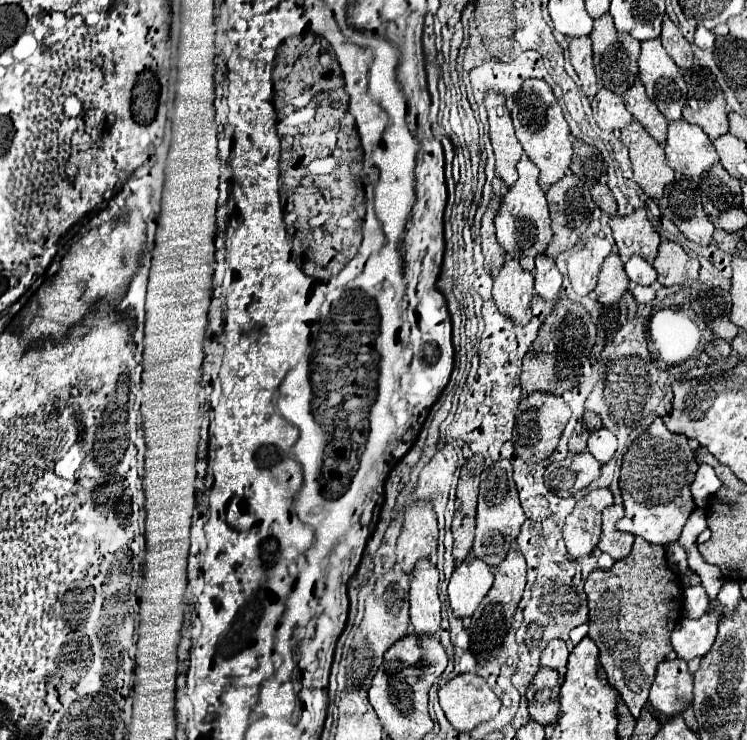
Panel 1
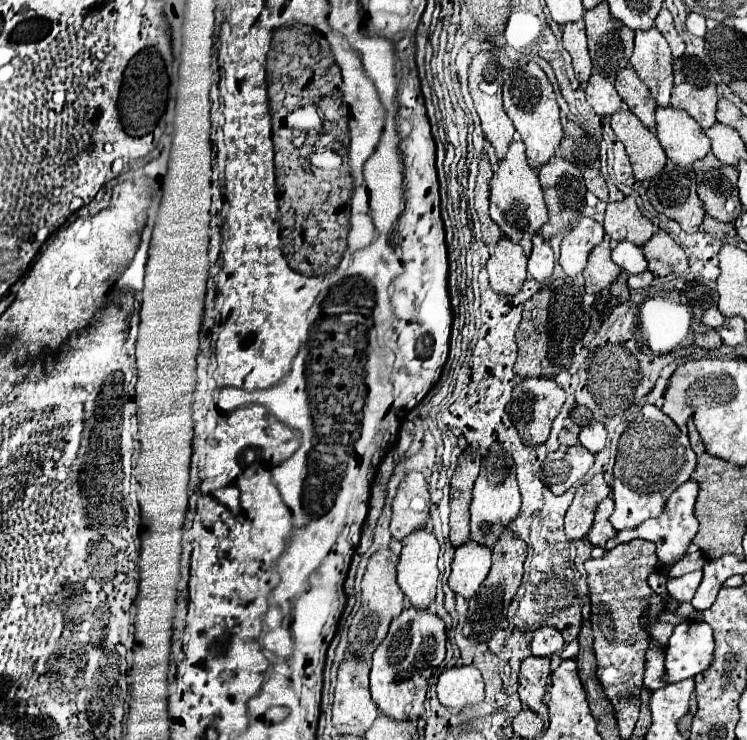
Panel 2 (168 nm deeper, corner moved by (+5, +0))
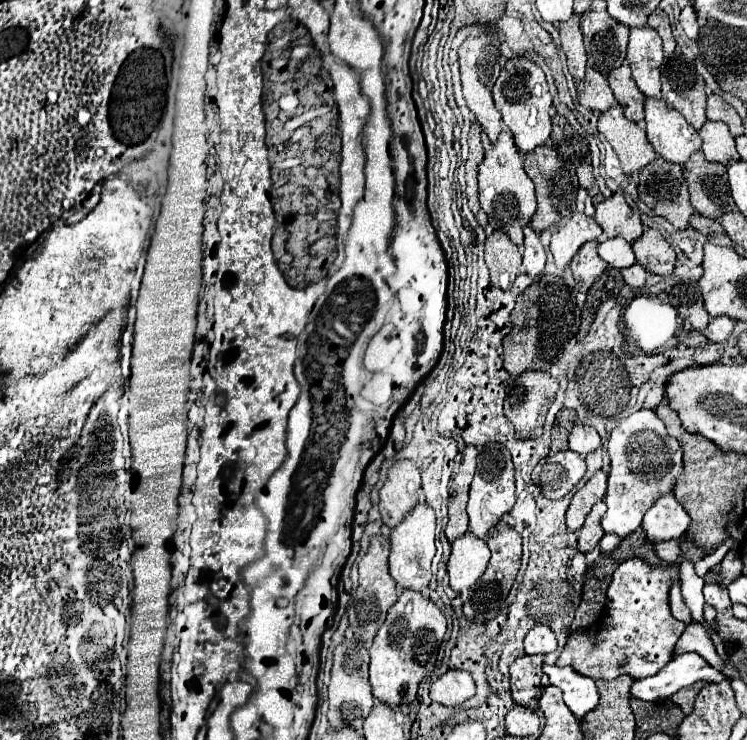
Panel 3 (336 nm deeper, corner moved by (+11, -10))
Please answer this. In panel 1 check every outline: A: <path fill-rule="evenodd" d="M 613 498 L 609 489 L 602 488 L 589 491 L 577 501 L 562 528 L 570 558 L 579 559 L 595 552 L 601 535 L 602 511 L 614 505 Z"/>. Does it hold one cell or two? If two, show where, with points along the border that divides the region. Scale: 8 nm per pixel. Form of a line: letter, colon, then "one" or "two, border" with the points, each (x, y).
A: one

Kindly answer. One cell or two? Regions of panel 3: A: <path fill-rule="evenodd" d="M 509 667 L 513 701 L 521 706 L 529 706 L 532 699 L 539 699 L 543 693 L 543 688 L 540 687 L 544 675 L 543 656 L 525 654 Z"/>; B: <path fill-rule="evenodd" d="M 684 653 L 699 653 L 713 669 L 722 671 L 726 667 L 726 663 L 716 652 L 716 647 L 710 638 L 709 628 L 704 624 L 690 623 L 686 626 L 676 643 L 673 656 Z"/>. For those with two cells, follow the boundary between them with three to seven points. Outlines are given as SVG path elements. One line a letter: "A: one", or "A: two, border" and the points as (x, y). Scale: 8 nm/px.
A: one
B: one

